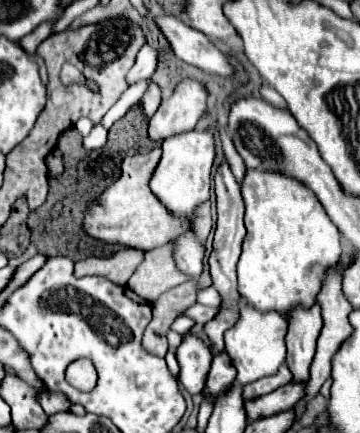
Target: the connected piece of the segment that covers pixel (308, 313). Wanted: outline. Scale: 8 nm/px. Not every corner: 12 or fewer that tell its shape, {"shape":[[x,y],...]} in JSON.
{"shape":[[314,306],[288,312],[292,382],[308,378],[322,314]]}

